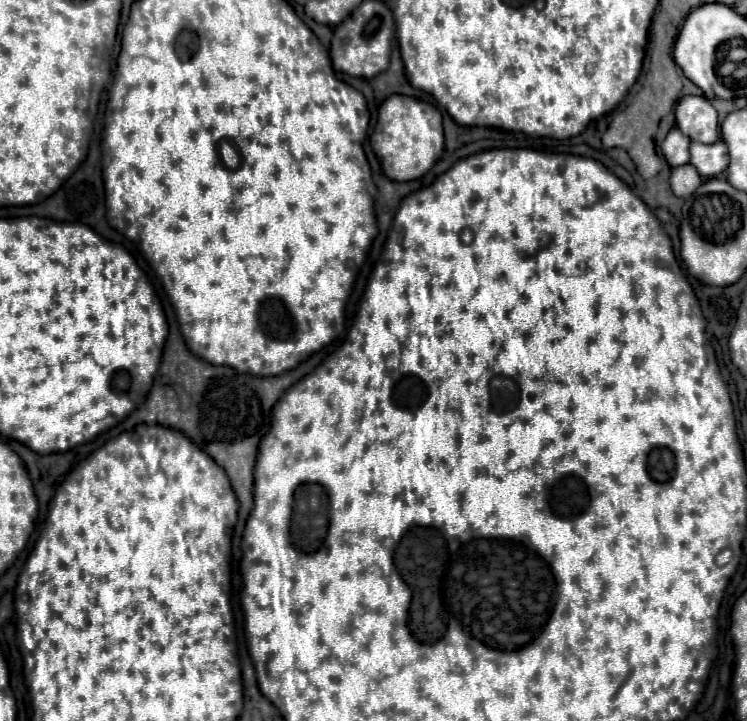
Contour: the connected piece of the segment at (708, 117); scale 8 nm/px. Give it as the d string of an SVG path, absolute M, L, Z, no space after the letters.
M684 97L676 105L676 125L692 141L706 145L718 141L718 113L706 97Z

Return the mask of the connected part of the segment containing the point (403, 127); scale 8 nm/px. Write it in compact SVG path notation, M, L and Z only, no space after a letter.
M392 95L378 111L378 127L370 137L372 149L378 155L382 169L392 181L414 181L426 175L444 149L444 131L440 111L424 101Z

